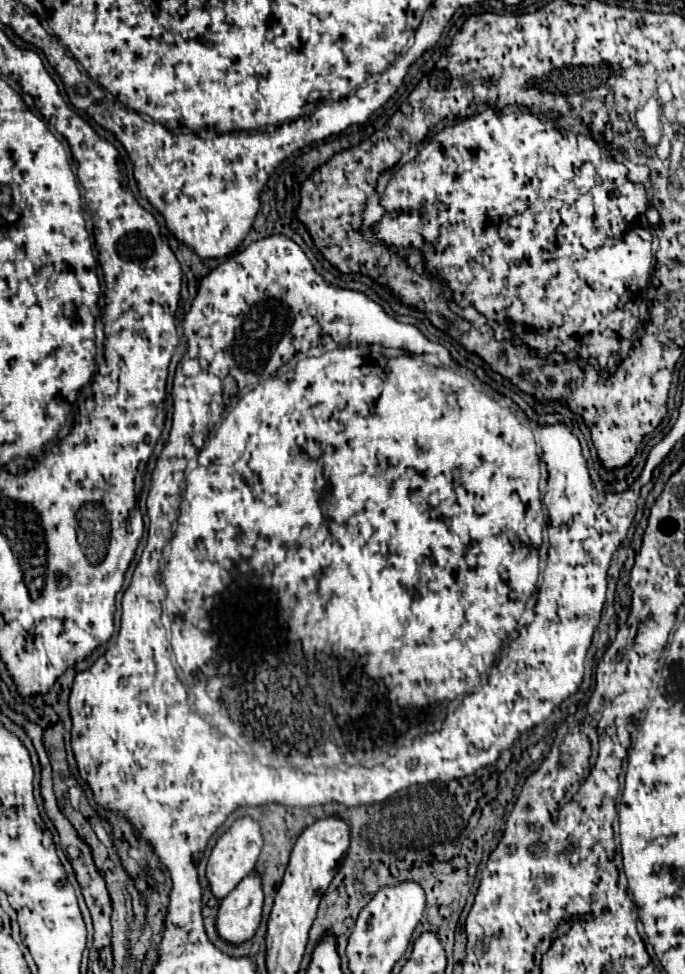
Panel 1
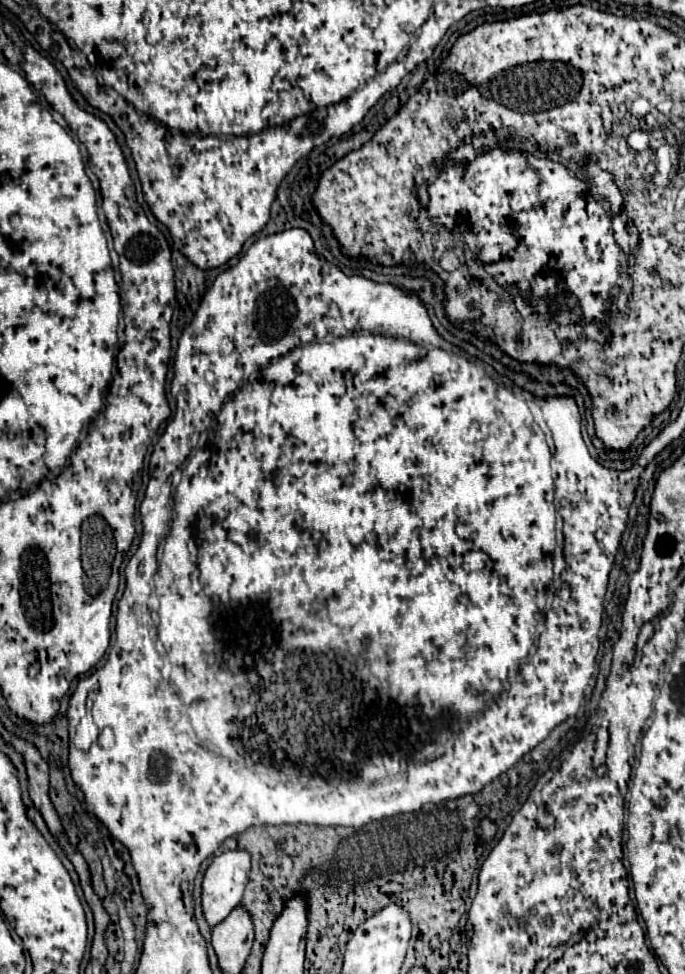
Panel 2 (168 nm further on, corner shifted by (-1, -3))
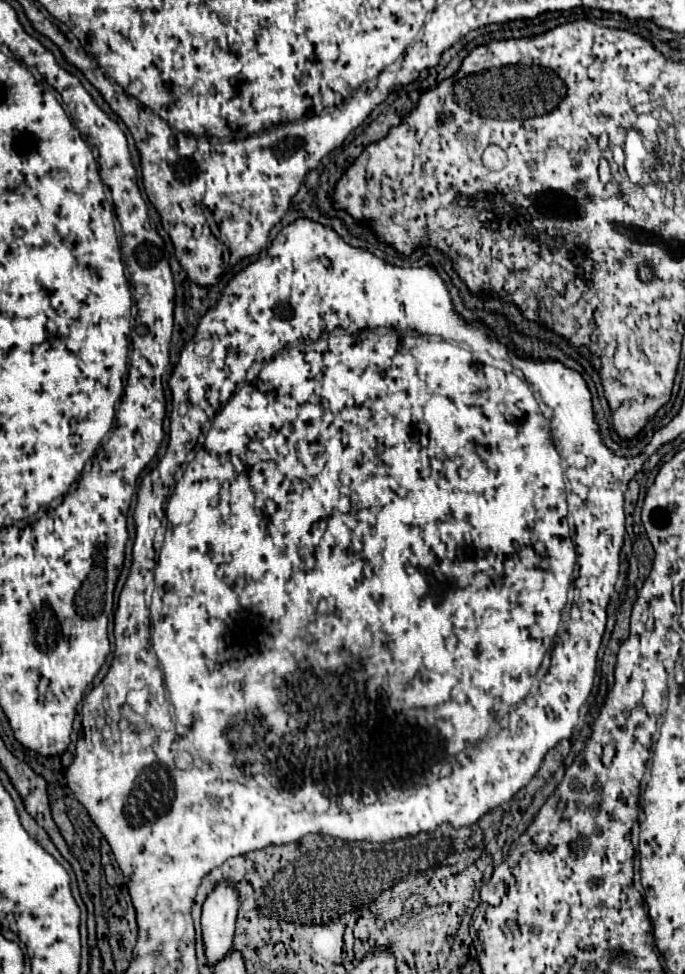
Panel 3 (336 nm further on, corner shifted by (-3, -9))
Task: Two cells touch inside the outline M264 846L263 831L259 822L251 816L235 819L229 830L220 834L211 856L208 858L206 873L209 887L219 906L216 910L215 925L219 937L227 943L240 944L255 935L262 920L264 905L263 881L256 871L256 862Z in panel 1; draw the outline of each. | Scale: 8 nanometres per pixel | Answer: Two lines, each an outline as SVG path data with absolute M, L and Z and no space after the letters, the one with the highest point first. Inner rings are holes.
M243 816L235 819L229 830L220 834L211 856L208 858L206 873L209 887L216 900L225 898L247 874L256 869L256 862L264 846L263 831L259 822L251 816Z
M253 869L218 904L219 912L216 906L214 915L219 937L233 944L249 941L262 920L264 891L260 872Z

